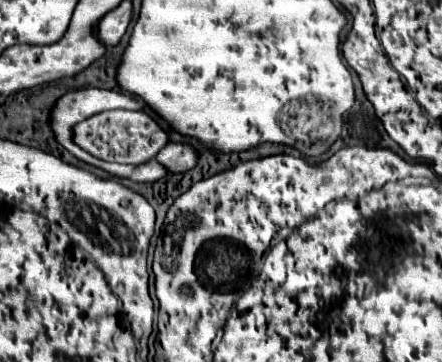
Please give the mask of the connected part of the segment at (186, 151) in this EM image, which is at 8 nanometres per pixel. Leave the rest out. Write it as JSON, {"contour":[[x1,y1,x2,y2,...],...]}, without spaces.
{"contour":[[167,143,155,155,155,161,161,163,169,173,185,173,197,165,197,153,191,145]]}

